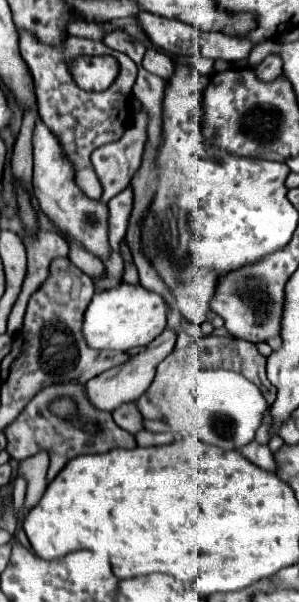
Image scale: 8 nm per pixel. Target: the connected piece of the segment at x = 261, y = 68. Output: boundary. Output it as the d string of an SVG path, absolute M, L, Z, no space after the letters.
M267 56L259 66L255 66L255 74L259 78L263 78L263 82L269 82L273 78L279 78L283 74L283 66L281 66L281 58L277 56Z

